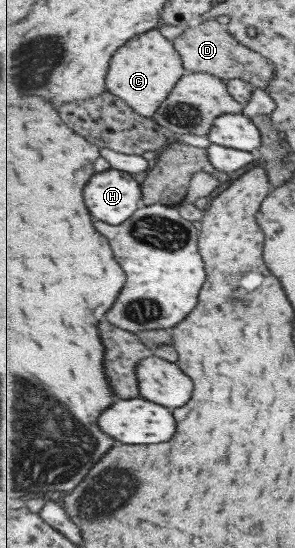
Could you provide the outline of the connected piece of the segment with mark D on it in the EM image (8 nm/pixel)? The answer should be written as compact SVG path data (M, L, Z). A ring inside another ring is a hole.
M216 19L191 24L175 38L174 44L178 52L182 54L188 73L207 72L219 76L226 82L232 79L244 79L261 89L268 88L272 77L276 75L276 66L272 60L248 48L248 45L240 43L231 31Z

